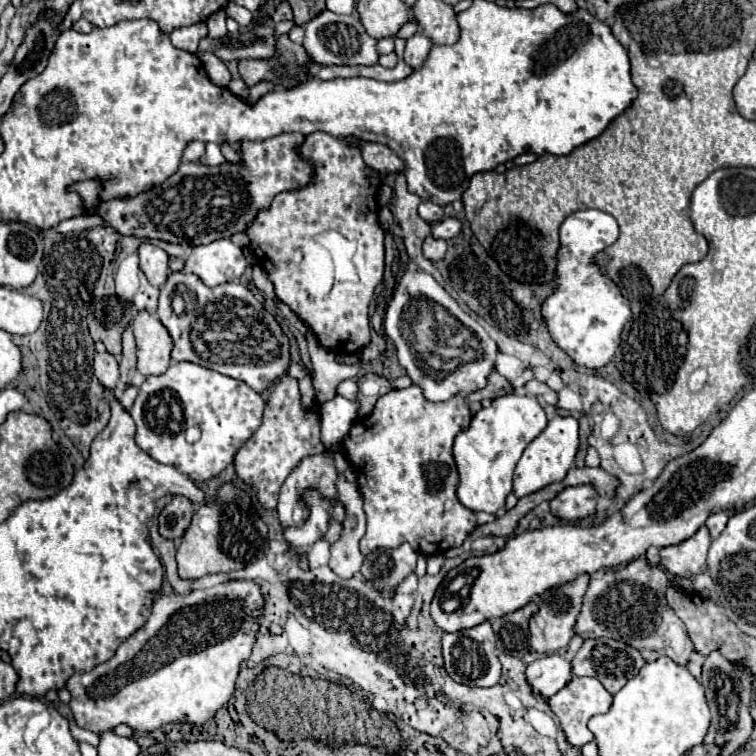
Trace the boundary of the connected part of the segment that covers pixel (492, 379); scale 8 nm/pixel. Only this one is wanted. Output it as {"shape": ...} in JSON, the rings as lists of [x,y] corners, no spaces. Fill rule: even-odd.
{"shape":[[[492,371],[490,377],[488,377],[488,383],[484,389],[478,389],[474,393],[468,395],[468,401],[482,401],[482,399],[496,399],[496,397],[502,397],[504,393],[510,393],[512,391],[512,385],[508,383],[508,379],[504,379],[500,373]]]}

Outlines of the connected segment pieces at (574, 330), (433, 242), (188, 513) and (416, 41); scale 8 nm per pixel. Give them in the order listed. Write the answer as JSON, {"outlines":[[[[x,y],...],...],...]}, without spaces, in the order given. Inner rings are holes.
{"outlines":[[[[596,209],[576,211],[560,227],[560,251],[556,269],[556,293],[542,305],[546,327],[556,345],[564,349],[578,365],[588,369],[604,367],[612,361],[620,345],[620,333],[630,317],[630,303],[620,295],[614,283],[594,267],[592,257],[614,245],[618,239],[618,223],[612,215]]],[[[426,237],[426,241],[424,241],[424,257],[430,259],[432,263],[436,263],[444,255],[446,255],[446,241],[434,239],[434,237]]],[[[182,495],[172,497],[172,501],[160,511],[160,517],[158,517],[160,535],[172,541],[182,539],[182,535],[190,527],[192,515],[194,515],[194,505],[186,497]]],[[[414,33],[408,41],[406,41],[406,51],[404,51],[404,61],[412,67],[412,69],[418,69],[426,57],[428,57],[428,51],[432,47],[432,41],[422,33]]]]}

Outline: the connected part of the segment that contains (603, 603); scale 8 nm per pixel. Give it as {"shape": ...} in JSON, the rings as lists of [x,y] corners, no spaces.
{"shape":[[[644,557],[634,559],[628,563],[628,567],[622,567],[618,571],[604,571],[602,575],[596,575],[590,579],[590,585],[582,597],[582,609],[578,615],[578,621],[574,625],[576,635],[580,635],[584,641],[592,637],[610,637],[622,643],[632,645],[642,653],[646,661],[654,661],[660,655],[670,657],[678,665],[686,665],[690,659],[690,653],[694,651],[690,637],[686,635],[684,623],[676,617],[676,613],[666,603],[666,587],[668,587],[668,575],[660,567],[648,565]]]}

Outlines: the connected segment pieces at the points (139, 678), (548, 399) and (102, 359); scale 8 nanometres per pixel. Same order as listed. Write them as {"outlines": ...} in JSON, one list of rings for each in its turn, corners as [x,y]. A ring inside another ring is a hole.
{"outlines":[[[[250,579],[196,587],[188,595],[158,595],[148,621],[118,647],[110,661],[66,681],[76,725],[102,733],[126,723],[144,735],[166,723],[206,723],[234,695],[240,667],[252,653],[262,617],[264,597],[260,585]]],[[[530,379],[530,381],[524,385],[524,389],[526,389],[528,395],[538,397],[538,399],[540,399],[542,403],[546,403],[546,405],[554,405],[554,403],[556,403],[556,393],[554,393],[546,383],[542,383],[542,381],[538,381],[538,379]]],[[[98,353],[94,357],[94,375],[96,379],[100,381],[100,385],[108,391],[114,391],[116,389],[116,383],[118,383],[118,363],[116,363],[116,357],[112,357],[110,353]]]]}

